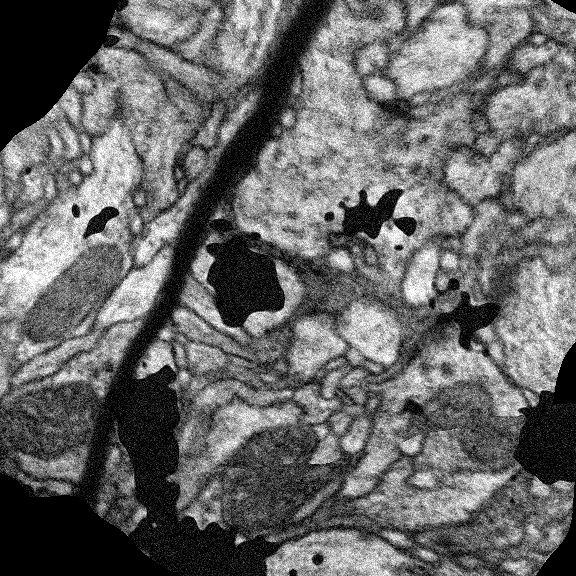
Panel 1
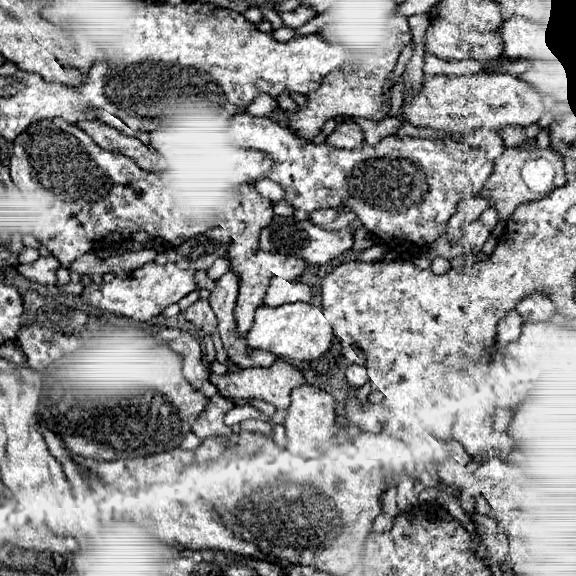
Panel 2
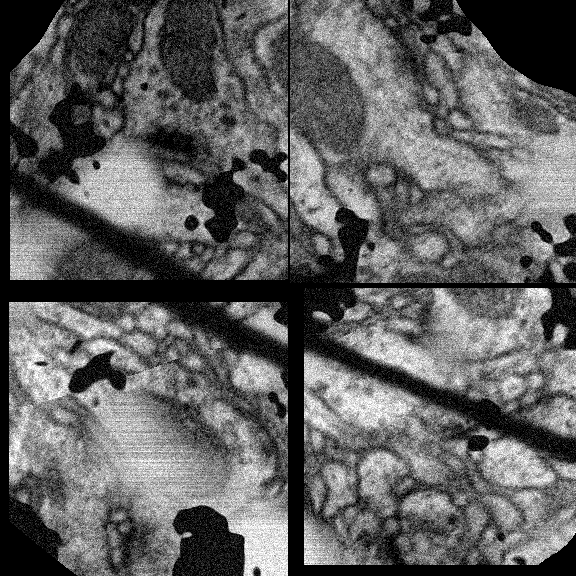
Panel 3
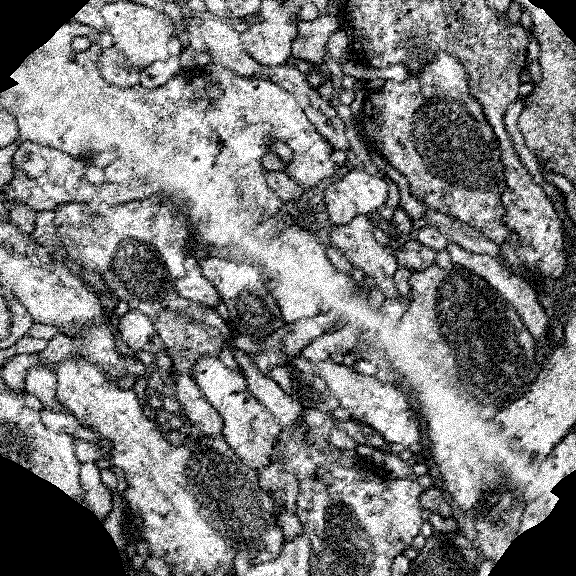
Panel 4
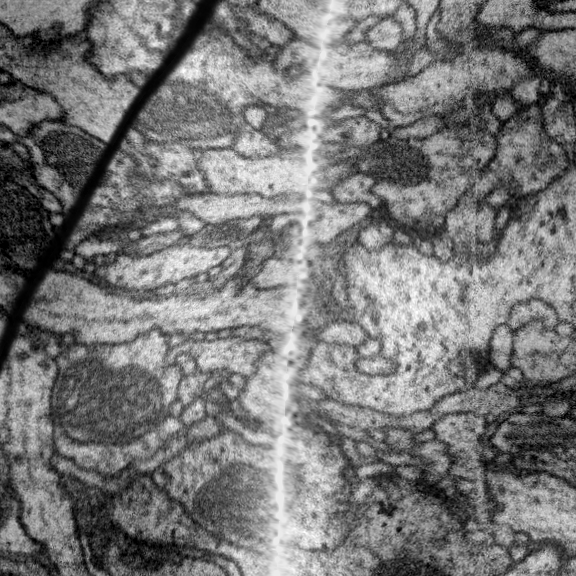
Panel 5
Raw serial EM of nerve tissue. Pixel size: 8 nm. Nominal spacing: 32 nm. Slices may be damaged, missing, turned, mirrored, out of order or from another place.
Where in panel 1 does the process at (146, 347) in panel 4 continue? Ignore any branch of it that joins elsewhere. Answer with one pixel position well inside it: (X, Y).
(195, 159)

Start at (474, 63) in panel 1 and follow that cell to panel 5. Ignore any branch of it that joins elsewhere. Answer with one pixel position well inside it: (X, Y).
(545, 360)

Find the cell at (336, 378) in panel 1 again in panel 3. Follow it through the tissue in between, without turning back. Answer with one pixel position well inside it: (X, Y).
(180, 329)

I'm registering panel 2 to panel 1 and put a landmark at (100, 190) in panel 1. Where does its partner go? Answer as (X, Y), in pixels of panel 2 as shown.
(269, 54)

